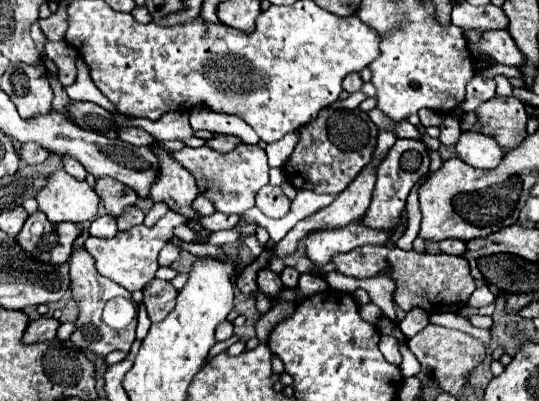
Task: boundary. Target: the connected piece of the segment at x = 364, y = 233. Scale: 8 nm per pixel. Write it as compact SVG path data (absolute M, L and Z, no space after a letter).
M358 218L342 228L324 228L306 234L306 254L316 264L316 268L330 262L330 258L338 252L350 252L352 248L360 248L364 244L384 246L390 240L390 230L372 230L364 224L364 218Z

